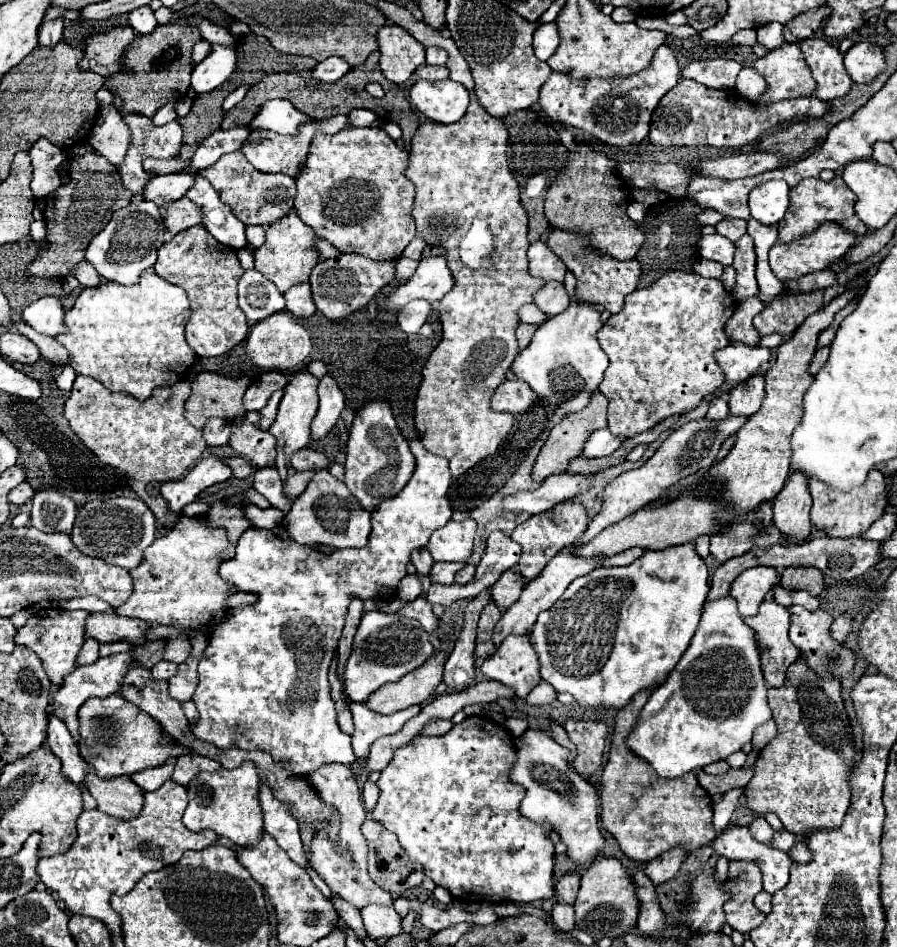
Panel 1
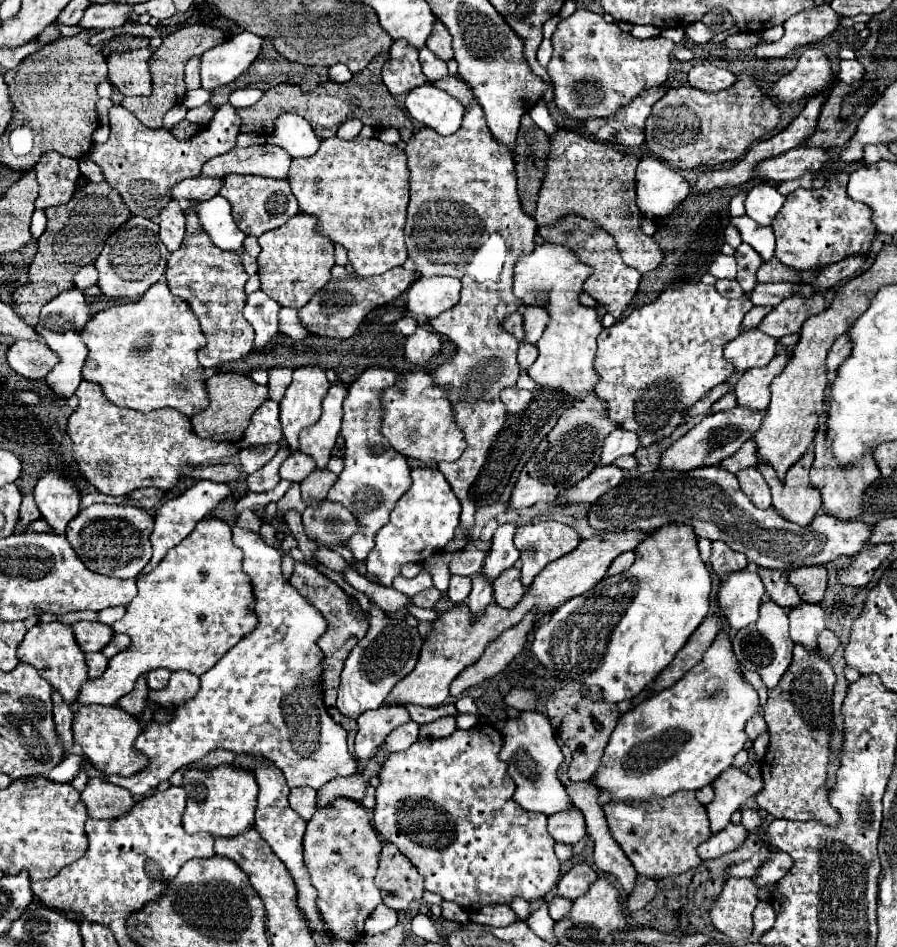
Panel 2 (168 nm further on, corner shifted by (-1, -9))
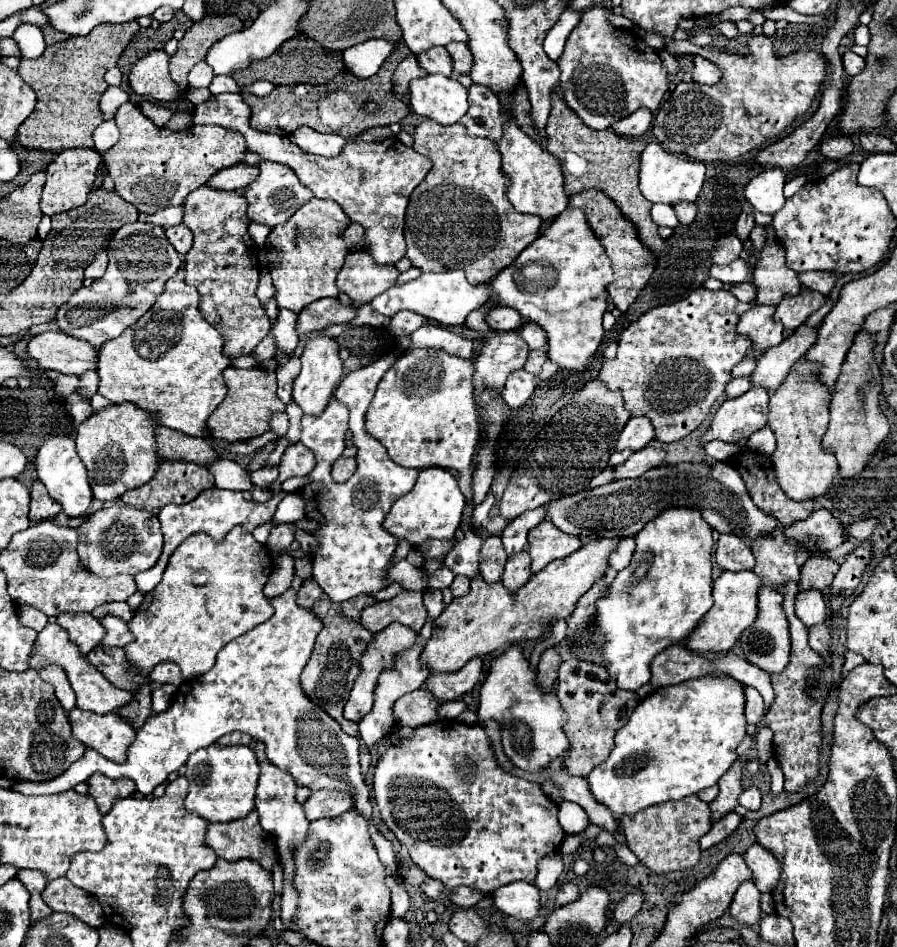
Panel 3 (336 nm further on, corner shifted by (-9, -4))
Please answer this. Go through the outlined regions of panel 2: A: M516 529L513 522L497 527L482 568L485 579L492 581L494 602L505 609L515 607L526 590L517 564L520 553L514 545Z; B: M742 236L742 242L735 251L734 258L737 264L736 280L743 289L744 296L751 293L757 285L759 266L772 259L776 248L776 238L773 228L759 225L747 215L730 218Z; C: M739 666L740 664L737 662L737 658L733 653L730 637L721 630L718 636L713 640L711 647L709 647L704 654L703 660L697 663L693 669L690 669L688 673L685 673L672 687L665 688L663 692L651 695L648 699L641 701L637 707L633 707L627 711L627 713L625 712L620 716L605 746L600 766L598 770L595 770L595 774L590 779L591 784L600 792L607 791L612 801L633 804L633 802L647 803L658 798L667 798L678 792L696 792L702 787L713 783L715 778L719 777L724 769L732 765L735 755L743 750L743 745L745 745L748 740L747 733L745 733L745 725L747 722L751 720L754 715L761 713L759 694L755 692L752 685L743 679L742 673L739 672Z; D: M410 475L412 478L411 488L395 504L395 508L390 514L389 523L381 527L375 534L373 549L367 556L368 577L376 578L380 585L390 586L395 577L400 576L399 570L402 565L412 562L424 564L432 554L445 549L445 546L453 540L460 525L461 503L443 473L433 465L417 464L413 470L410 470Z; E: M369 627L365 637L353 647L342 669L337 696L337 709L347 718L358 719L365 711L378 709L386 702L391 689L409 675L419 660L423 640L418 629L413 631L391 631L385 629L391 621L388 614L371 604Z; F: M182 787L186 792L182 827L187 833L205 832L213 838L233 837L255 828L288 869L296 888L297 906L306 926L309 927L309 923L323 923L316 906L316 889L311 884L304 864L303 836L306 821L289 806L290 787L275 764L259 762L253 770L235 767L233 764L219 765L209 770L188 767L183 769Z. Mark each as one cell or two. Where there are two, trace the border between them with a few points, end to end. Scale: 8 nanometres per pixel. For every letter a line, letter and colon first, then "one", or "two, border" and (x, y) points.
A: two, border (517, 564), (506, 568), (492, 582)
B: two, border (742, 242), (746, 242), (764, 261)
C: one
D: one
E: one
F: two, border (253, 770), (252, 772), (257, 784), (256, 804), (253, 814), (254, 827)

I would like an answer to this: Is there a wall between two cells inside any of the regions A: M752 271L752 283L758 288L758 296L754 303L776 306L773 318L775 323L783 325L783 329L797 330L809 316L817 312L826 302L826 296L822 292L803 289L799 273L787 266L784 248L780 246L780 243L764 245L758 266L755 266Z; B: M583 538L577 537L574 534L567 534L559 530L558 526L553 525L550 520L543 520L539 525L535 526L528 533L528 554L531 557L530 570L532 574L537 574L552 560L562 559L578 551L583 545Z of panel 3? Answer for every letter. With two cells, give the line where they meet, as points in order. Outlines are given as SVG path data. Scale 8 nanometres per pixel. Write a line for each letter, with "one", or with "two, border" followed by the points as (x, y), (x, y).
A: two, border (804, 289), (795, 295), (786, 295), (776, 307)
B: one

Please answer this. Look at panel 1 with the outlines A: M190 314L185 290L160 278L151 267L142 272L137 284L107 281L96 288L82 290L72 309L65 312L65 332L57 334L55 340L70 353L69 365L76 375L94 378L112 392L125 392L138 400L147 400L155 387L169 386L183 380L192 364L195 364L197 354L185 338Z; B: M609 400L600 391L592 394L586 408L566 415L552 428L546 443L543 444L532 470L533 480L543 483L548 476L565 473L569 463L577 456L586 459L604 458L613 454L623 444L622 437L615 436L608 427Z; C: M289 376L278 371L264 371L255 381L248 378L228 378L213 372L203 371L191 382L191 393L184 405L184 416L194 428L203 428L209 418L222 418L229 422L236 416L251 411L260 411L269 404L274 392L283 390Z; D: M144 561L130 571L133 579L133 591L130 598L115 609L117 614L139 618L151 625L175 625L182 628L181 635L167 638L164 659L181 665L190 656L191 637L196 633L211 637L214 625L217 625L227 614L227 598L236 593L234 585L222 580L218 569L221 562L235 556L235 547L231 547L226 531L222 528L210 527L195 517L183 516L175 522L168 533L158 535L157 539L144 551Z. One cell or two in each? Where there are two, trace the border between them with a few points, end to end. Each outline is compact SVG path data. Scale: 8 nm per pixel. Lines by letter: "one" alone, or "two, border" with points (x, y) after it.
A: one
B: two, border (606, 428), (596, 429), (585, 440), (581, 455)
C: two, border (251, 381), (242, 396), (242, 408), (245, 412)
D: one

